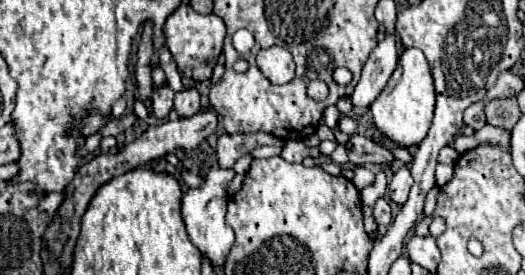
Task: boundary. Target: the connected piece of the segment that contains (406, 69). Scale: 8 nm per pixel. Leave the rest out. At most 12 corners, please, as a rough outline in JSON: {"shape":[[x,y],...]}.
{"shape":[[406,49],[378,99],[374,125],[404,147],[430,129],[436,97],[420,49]]}

